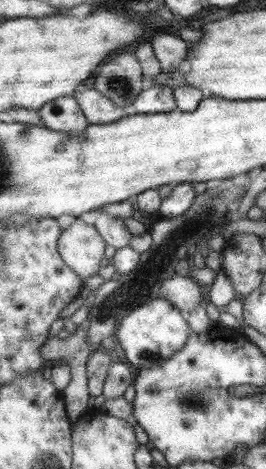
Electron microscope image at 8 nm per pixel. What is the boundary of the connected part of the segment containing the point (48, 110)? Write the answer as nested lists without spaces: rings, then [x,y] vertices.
[[[74,95],[55,99],[40,110],[45,125],[55,131],[66,131],[69,135],[79,137],[89,125]]]

